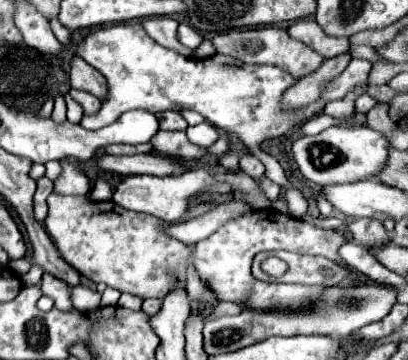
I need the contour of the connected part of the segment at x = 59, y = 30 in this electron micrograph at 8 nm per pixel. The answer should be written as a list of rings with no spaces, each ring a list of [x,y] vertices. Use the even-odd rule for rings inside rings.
[[[51,19],[51,29],[53,29],[55,37],[57,37],[63,45],[69,45],[69,43],[71,43],[71,33],[69,33],[69,29],[65,29],[57,19]]]

